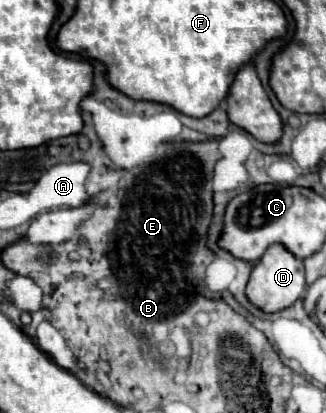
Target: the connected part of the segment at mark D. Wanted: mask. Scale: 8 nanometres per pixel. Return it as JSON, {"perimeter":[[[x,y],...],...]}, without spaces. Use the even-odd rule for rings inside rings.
{"perimeter":[[[272,244],[264,252],[264,256],[256,262],[252,276],[250,276],[250,282],[246,286],[246,296],[250,298],[252,304],[262,308],[264,312],[278,312],[278,310],[292,306],[304,294],[304,288],[306,288],[304,260],[300,260],[292,252],[288,252],[286,246]]]}

